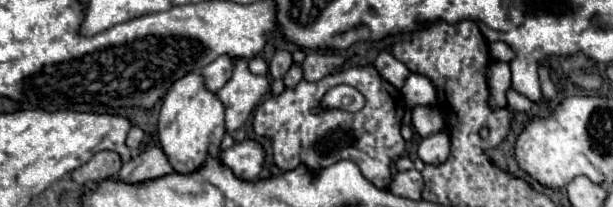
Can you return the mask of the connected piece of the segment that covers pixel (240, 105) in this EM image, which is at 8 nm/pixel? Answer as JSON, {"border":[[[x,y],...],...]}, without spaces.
{"border":[[[246,59],[234,61],[234,73],[230,81],[216,93],[216,97],[222,101],[226,109],[226,135],[222,141],[222,149],[234,145],[232,133],[238,131],[248,121],[248,117],[252,115],[254,107],[268,91],[268,87],[270,87],[268,77],[252,75],[248,71]]]}

